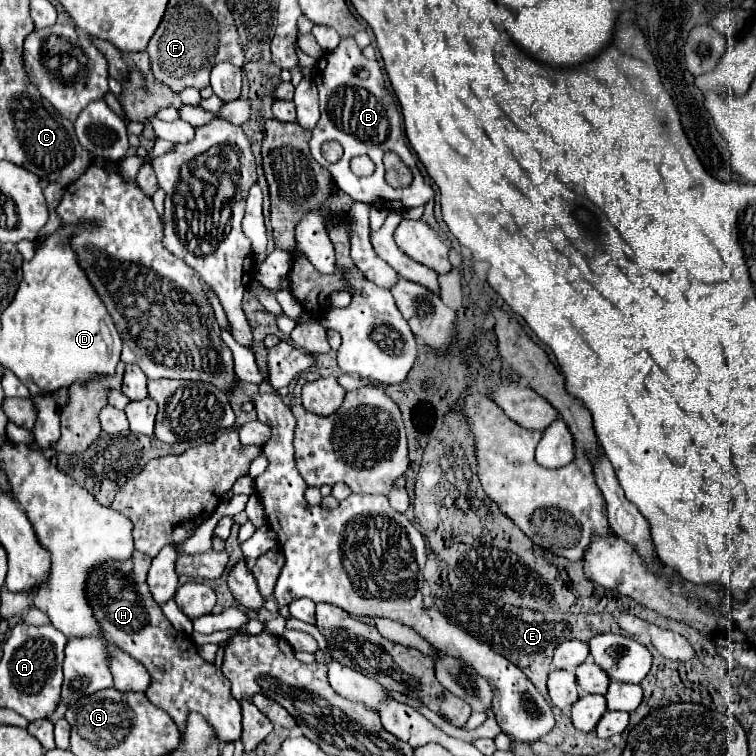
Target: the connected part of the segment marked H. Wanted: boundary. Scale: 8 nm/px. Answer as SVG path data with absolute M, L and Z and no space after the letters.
M133 551L131 559L127 561L101 563L95 567L95 571L91 571L91 577L87 579L87 601L91 603L103 637L145 665L153 679L151 687L147 689L147 699L169 713L181 733L185 731L187 715L199 713L215 729L221 745L235 743L241 739L241 705L231 695L231 684L221 669L201 659L192 639L175 630L163 615L147 587L149 565L149 555Z

